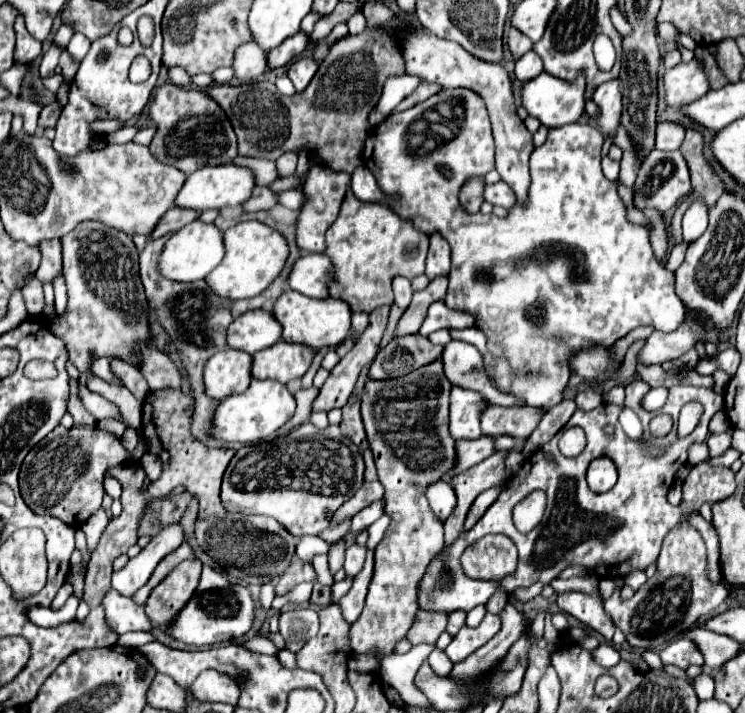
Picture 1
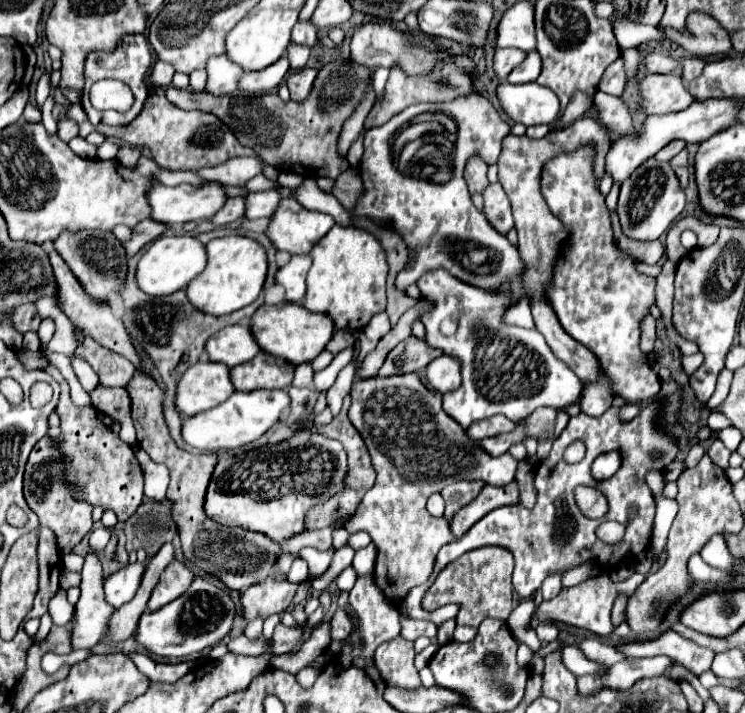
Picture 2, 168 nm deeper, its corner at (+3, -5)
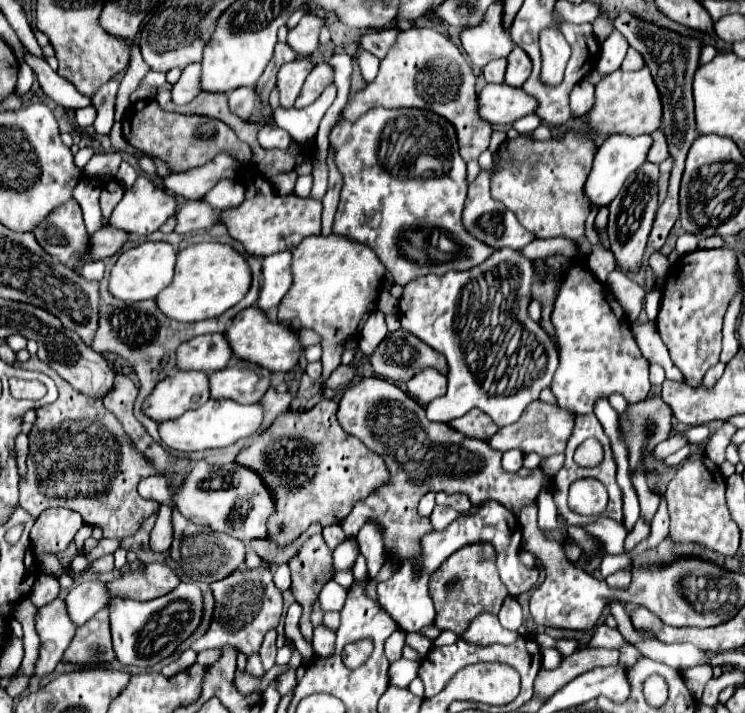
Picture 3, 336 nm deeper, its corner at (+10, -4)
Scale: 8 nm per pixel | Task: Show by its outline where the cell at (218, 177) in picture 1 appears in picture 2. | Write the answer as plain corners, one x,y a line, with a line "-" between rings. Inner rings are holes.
205,181
203,185
187,185
181,183
177,187
163,187
163,185
155,185
149,193
149,205
153,209
151,217
155,221
173,225
173,223
187,223
187,221
207,221
211,219
211,215
215,215
215,211
219,211
219,207
223,207
223,203
227,201
227,193
225,193
225,185
219,181

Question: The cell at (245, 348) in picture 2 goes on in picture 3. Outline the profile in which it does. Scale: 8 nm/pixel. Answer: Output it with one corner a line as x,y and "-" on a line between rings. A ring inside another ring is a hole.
204,334
196,336
176,350
178,370
200,370
212,374
224,370
232,360
232,350
224,334

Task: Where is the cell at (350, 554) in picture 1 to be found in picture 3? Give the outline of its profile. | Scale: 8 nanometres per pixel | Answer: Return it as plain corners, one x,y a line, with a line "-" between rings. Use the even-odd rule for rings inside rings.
330,580
320,592
320,608
322,608
322,612
340,612
344,608
346,594
348,592
340,584

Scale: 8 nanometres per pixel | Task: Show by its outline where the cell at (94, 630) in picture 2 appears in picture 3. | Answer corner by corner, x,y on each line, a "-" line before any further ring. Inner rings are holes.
56,598
46,606
38,608
36,632
40,638
40,654
34,666
34,676
44,680
54,672
56,664
62,660
62,654
76,632
76,626
66,614
64,600

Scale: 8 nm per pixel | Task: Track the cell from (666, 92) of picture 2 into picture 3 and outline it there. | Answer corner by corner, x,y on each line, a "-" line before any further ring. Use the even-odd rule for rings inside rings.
646,66
636,72
616,70
596,84
594,106
588,112
586,130
604,136
612,136
612,134
640,136
660,128
660,116
662,116
662,100
650,76
650,70

